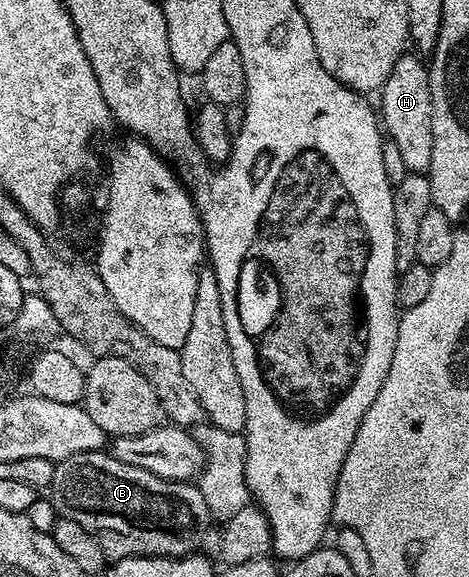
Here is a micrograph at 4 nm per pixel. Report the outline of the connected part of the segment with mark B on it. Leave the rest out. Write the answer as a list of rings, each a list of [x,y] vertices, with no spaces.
[[[107,450],[78,453],[59,460],[50,498],[57,516],[78,521],[102,545],[108,561],[178,559],[193,554],[208,531],[210,503],[199,486],[163,479],[146,469],[126,465]]]

